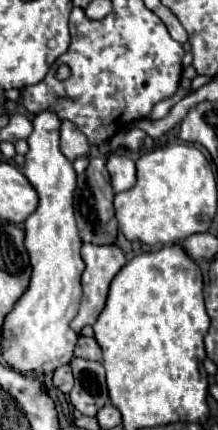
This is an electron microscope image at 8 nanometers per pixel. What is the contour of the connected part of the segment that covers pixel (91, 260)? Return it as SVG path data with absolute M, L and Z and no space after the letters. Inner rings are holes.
M82 245L82 259L86 263L82 275L82 301L78 307L78 315L72 319L70 327L80 333L84 325L94 325L98 315L102 313L108 289L116 273L126 265L122 249L114 245Z

